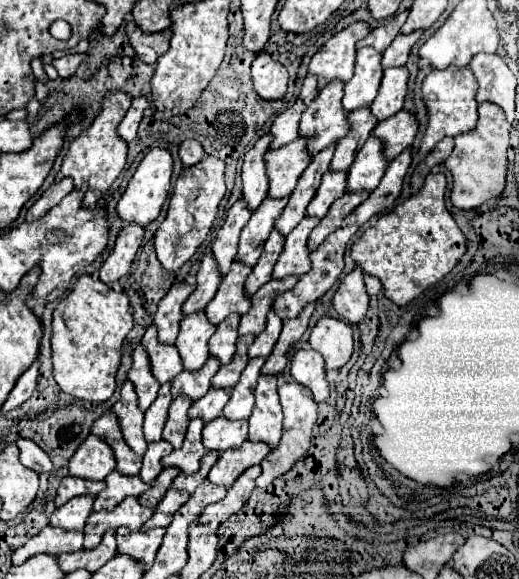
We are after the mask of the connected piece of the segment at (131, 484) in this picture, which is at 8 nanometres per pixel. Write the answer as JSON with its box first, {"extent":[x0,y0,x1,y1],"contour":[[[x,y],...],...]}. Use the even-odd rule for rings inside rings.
{"extent":[95,471,151,511],"contour":[[[113,471],[107,475],[107,489],[101,491],[95,499],[95,511],[111,511],[113,507],[117,507],[125,497],[129,495],[141,495],[145,493],[151,485],[143,483],[139,475],[123,475],[119,471]]]}

